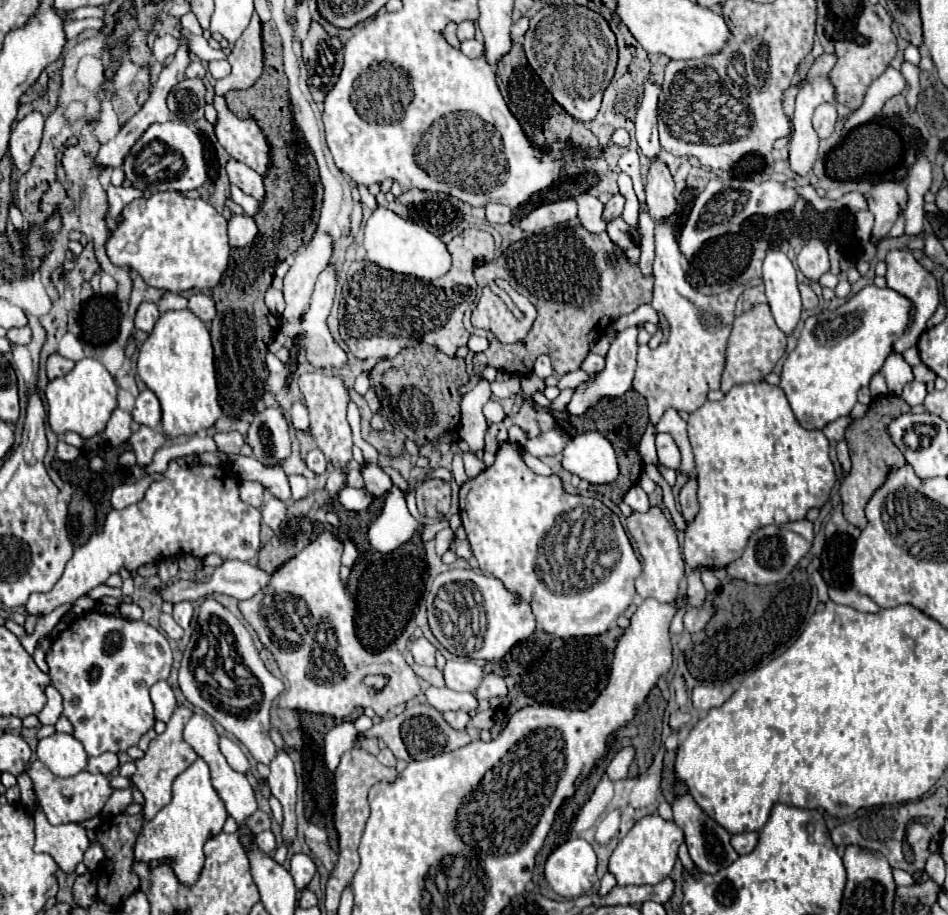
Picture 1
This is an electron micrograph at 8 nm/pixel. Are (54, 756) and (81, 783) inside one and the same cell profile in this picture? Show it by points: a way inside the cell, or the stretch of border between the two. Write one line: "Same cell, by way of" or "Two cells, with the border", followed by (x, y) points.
Two cells, with the border (37, 759), (43, 762), (52, 774), (62, 778), (75, 776), (87, 769)

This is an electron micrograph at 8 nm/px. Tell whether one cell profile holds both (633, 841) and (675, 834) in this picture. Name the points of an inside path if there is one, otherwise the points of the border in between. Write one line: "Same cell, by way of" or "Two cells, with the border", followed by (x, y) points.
Same cell, by way of (654, 854)

